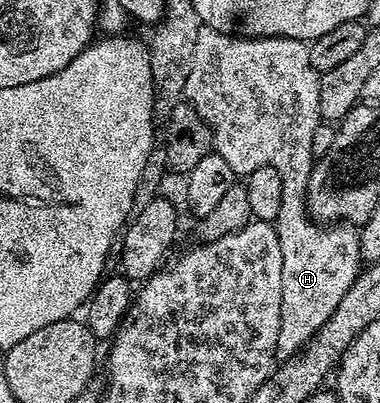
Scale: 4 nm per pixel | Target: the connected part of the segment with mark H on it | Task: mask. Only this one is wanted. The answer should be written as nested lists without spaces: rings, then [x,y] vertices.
[[[201,26],[184,91],[184,99],[210,125],[215,154],[220,155],[238,177],[246,177],[259,167],[273,167],[282,173],[282,209],[278,209],[274,226],[278,245],[282,245],[282,317],[276,349],[284,357],[302,351],[316,336],[318,329],[330,321],[330,315],[338,309],[338,303],[346,297],[350,285],[354,285],[362,270],[357,228],[346,223],[321,225],[310,221],[308,214],[308,178],[314,162],[314,129],[318,129],[322,122],[318,109],[320,77],[321,72],[310,65],[305,40],[285,35],[227,35],[213,27]]]

